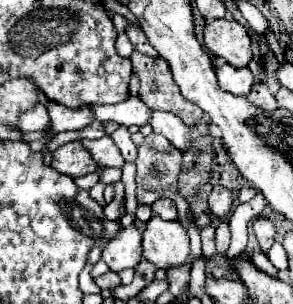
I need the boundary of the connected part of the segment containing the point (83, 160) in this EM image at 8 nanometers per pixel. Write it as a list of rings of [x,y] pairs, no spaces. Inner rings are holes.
[[[76,141],[76,143],[66,143],[54,151],[52,169],[70,177],[80,177],[80,175],[94,173],[98,165],[94,163],[88,149],[84,149],[84,145]]]

